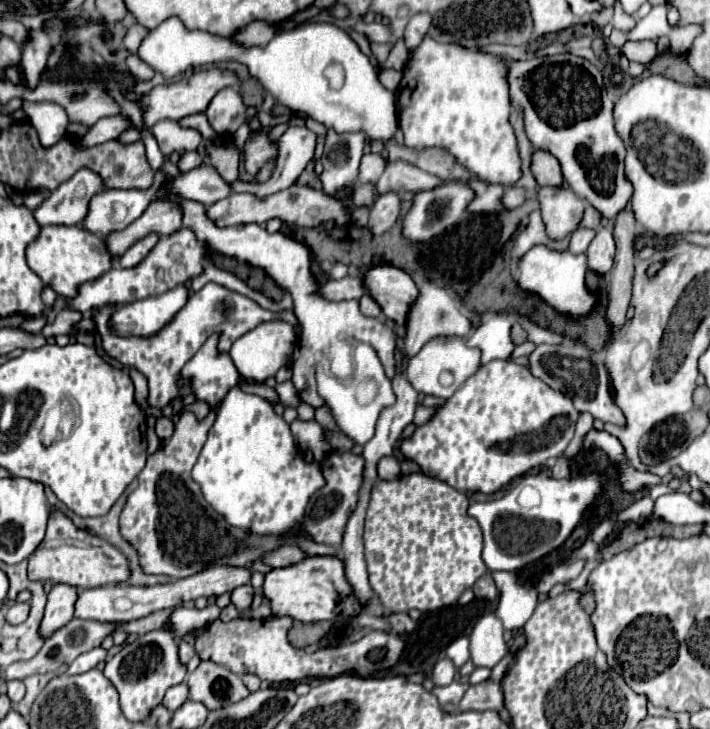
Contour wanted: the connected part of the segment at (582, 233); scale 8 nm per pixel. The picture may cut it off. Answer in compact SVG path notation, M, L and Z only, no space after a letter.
M578 228L576 232L572 232L572 236L570 236L570 252L572 254L582 254L582 252L586 252L586 248L588 248L588 244L590 244L590 240L594 238L594 230L586 230L586 228Z

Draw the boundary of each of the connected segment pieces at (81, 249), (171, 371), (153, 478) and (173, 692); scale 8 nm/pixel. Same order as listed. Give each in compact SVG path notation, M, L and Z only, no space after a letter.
M44 226L40 236L28 246L26 260L44 284L52 286L52 290L62 296L72 296L80 284L96 280L96 276L102 276L112 268L112 254L108 252L104 238L90 234L80 226Z
M206 284L200 292L192 292L188 296L188 304L180 312L176 312L176 320L172 320L172 324L168 324L164 332L156 332L156 336L148 336L148 340L144 340L144 336L112 336L112 332L108 332L108 312L112 312L112 308L118 308L118 306L108 304L108 308L100 308L100 312L90 312L90 316L96 316L96 332L102 338L102 348L110 358L120 362L122 366L136 368L138 372L146 376L148 406L152 408L168 406L180 394L180 388L190 384L182 376L182 368L200 350L200 346L208 340L208 336L218 334L218 352L228 352L236 338L250 332L260 322L270 322L270 320L280 318L280 320L290 322L298 330L294 312L276 314L270 310L264 310L248 296L232 292L218 284Z
M216 406L210 408L204 420L198 420L192 412L184 412L176 420L176 430L164 448L148 456L148 462L138 476L138 488L128 496L120 516L120 530L122 536L138 550L140 564L146 574L186 578L220 564L252 568L252 564L262 560L268 552L294 542L300 534L300 526L294 532L280 536L256 536L254 532L232 528L224 516L204 500L200 484L190 478L190 470L208 438L212 420L216 420Z
M182 682L182 684L178 684L178 686L172 686L172 688L166 692L162 704L164 704L168 710L174 712L174 710L178 710L186 700L188 700L188 684Z

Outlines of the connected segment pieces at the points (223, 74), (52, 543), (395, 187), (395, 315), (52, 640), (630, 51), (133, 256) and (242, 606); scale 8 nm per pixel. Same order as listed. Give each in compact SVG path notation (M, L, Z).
M212 68L212 70L198 70L198 72L194 72L192 76L180 80L180 82L170 82L170 84L156 86L148 96L142 96L144 124L150 128L152 124L156 124L158 120L164 120L164 118L180 120L180 118L190 116L190 114L206 112L208 104L212 102L212 96L216 96L216 92L220 92L228 86L236 86L236 84L240 84L236 72L222 70L222 68Z
M52 512L48 520L46 538L34 550L28 560L28 578L30 580L50 580L52 584L72 584L76 588L96 588L106 584L128 582L132 576L126 556L116 550L104 538L88 532L76 530L76 526L60 512Z
M388 162L384 174L376 182L378 192L428 192L428 188L436 188L436 184L442 184L442 178L426 174L424 170L418 170L412 164L406 162Z
M378 264L368 270L364 284L368 294L380 304L386 318L404 326L404 320L408 320L408 312L420 294L414 280L400 268Z
M74 618L70 620L64 628L60 628L58 632L54 632L42 646L42 650L32 658L32 660L26 660L26 662L16 662L16 664L10 664L6 670L4 670L4 680L22 680L26 676L32 676L32 674L46 674L46 672L52 672L56 670L58 666L62 664L70 664L74 658L78 658L80 654L84 652L90 652L94 648L98 648L102 644L102 640L106 636L110 636L114 630L118 630L122 624L100 624L98 620L80 620L80 618Z
M648 40L648 43L640 42L626 42L620 52L632 60L632 62L642 62L642 64L648 64L654 60L654 56L657 55L656 44Z
M148 234L146 238L142 238L142 240L138 240L136 244L132 244L122 256L120 256L120 260L118 260L118 264L122 266L122 268L132 268L132 266L136 266L154 246L156 246L156 242L158 242L158 234Z
M250 584L238 586L238 588L232 592L232 604L234 604L238 610L248 610L250 604L252 604L252 598L254 598L254 590L252 590Z

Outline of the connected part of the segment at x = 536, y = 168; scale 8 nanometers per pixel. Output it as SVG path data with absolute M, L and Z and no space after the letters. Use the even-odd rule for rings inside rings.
M536 150L532 156L532 174L538 180L540 186L556 186L560 188L564 178L562 178L562 168L560 162L542 150Z

